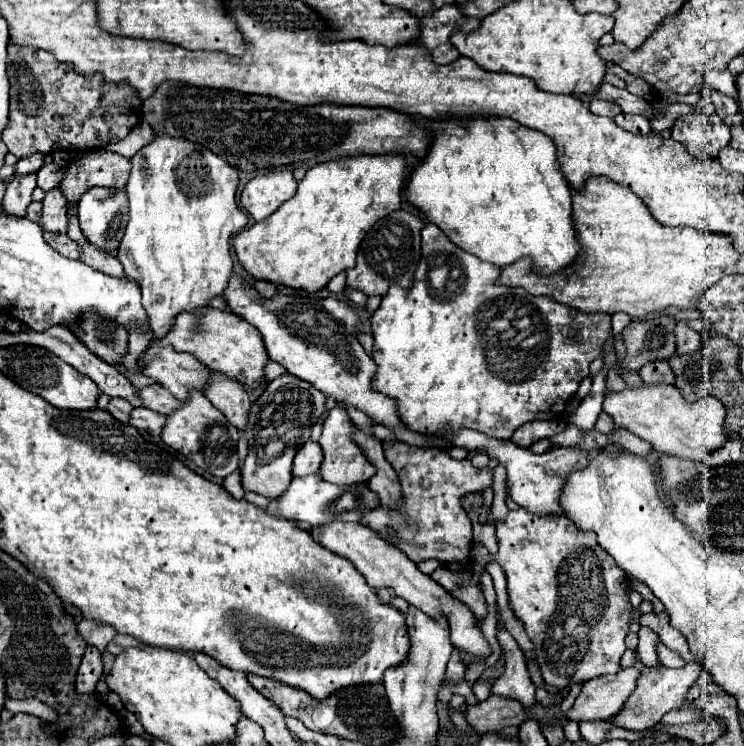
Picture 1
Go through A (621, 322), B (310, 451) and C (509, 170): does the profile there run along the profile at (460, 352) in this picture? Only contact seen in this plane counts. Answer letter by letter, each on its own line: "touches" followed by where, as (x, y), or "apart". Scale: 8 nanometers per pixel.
A: touches (611, 325)
B: apart
C: touches (462, 248)

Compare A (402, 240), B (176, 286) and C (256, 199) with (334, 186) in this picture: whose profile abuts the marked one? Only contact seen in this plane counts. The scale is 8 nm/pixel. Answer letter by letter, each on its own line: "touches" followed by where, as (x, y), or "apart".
A: touches (365, 234)
B: touches (236, 234)
C: touches (280, 205)

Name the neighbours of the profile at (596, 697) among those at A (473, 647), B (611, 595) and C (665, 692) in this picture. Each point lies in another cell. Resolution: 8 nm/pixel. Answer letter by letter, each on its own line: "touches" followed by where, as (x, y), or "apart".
A: apart
B: touches (602, 675)
C: touches (628, 696)

